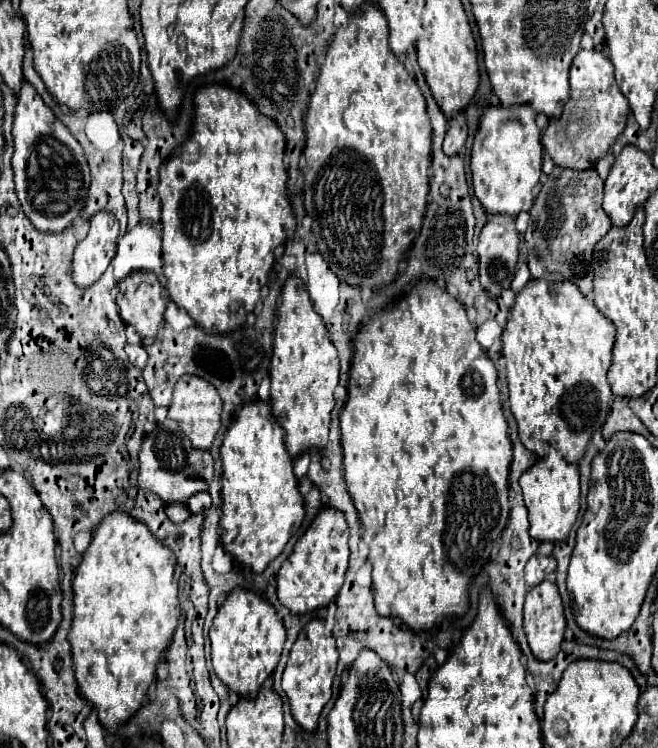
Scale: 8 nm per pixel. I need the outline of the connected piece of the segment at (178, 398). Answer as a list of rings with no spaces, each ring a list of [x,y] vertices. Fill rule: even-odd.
[[[184,374],[178,380],[178,384],[174,388],[174,400],[172,400],[170,410],[168,410],[168,418],[174,418],[180,422],[180,428],[190,438],[194,448],[208,450],[212,446],[212,442],[222,426],[220,414],[222,414],[222,398],[210,382],[206,382],[200,376],[192,376],[192,374]]]

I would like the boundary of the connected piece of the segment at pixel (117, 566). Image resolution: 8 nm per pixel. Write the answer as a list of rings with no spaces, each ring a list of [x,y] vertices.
[[[110,512],[102,518],[98,530],[94,530],[92,542],[80,562],[80,566],[76,568],[74,574],[74,620],[72,620],[72,628],[68,634],[70,646],[72,646],[72,658],[74,658],[74,674],[76,674],[76,684],[78,684],[78,692],[82,698],[86,698],[88,702],[92,702],[94,710],[98,712],[98,718],[102,722],[102,726],[110,732],[116,732],[120,728],[120,724],[128,722],[146,702],[148,702],[148,690],[150,684],[156,680],[156,670],[158,664],[162,662],[162,658],[168,652],[168,646],[172,644],[172,634],[178,626],[178,618],[180,618],[180,604],[178,604],[178,570],[176,570],[176,558],[174,554],[162,546],[162,542],[148,530],[148,526],[144,526],[142,522],[134,520],[132,516],[128,516],[126,512]]]

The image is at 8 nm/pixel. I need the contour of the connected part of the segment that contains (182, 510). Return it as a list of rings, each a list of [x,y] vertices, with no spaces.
[[[186,504],[184,506],[166,506],[166,514],[172,522],[178,524],[178,522],[184,522],[190,516],[190,510],[188,510]]]

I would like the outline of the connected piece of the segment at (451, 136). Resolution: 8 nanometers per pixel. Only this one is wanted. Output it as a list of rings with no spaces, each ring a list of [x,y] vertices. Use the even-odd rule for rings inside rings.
[[[456,114],[450,120],[448,134],[444,138],[444,154],[456,156],[464,148],[466,138],[468,138],[468,126],[466,126],[466,120],[464,120],[464,114]]]

